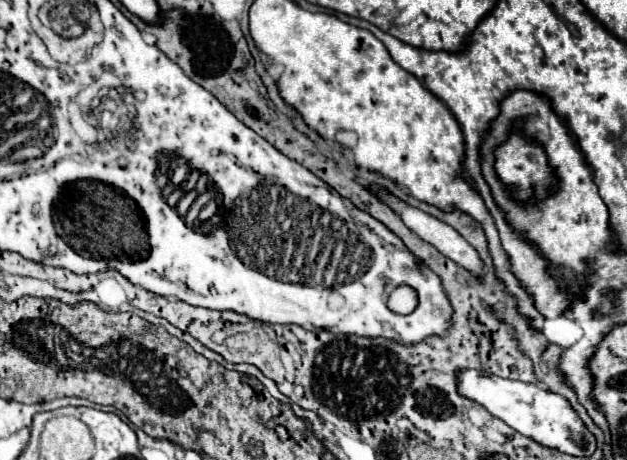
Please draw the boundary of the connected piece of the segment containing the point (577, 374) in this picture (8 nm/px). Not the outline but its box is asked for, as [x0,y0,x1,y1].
[561,343,607,429]

